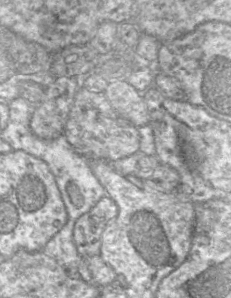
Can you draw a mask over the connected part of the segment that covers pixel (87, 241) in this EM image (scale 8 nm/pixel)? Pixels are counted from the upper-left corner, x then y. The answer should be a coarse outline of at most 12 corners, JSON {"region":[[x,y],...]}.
{"region":[[105,196],[78,218],[73,239],[82,257],[100,255],[102,234],[118,213]]}

